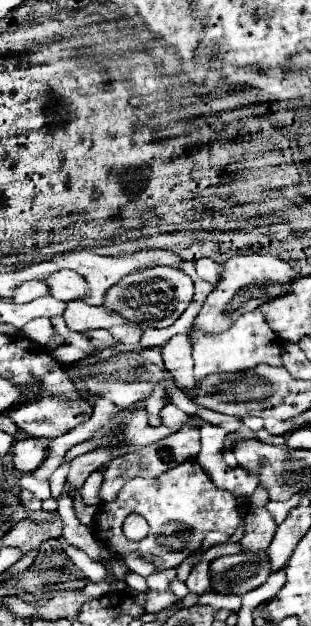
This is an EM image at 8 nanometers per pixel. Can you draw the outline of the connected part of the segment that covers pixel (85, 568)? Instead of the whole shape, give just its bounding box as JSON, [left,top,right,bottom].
[60,540,109,582]

